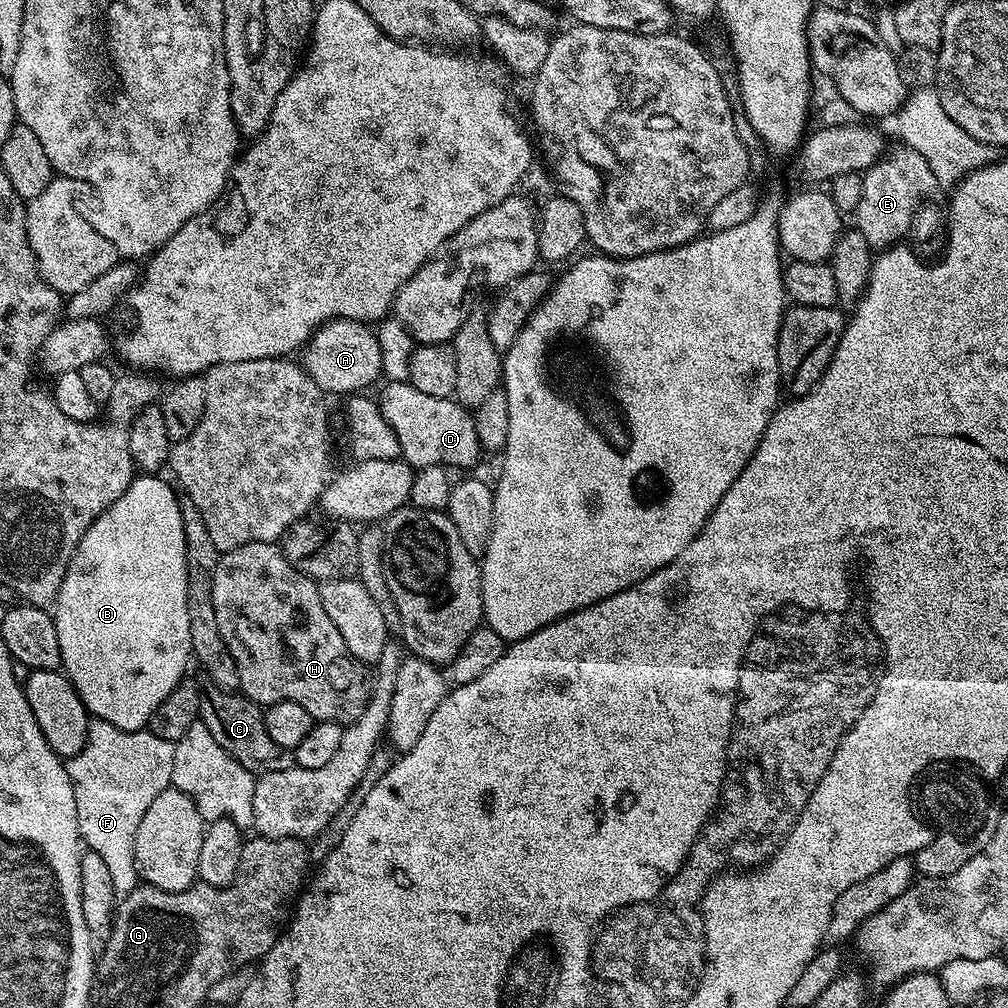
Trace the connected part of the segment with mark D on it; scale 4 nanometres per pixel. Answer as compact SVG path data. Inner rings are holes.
M403 381L388 382L378 395L378 403L386 422L398 434L400 456L419 470L439 464L449 470L472 468L482 457L476 417L456 399L422 394L413 384Z

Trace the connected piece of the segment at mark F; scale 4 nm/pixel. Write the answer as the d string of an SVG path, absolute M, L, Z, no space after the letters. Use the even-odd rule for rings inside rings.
M93 719L88 725L88 737L82 746L80 753L71 757L67 761L66 767L70 774L70 782L74 786L74 806L78 806L78 830L83 847L89 852L100 855L106 861L106 867L110 870L110 879L114 882L114 890L117 897L123 898L130 895L133 890L141 883L140 875L136 869L136 859L134 858L134 838L138 838L138 826L142 823L142 818L146 815L146 810L162 790L169 788L172 782L172 771L174 770L174 750L176 749L173 741L166 738L158 738L151 730L141 730L138 732L127 732L118 726L110 726L110 722L105 720Z

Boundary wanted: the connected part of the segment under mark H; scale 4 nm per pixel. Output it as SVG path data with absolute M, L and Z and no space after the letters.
M254 542L223 553L218 566L214 570L214 586L212 587L214 614L218 617L218 630L222 630L222 642L226 642L226 646L230 650L230 658L234 658L234 666L238 666L239 691L247 696L249 700L261 706L282 702L283 700L298 702L298 706L305 708L311 714L313 721L316 722L335 720L341 726L353 724L358 716L362 714L364 707L368 705L369 673L364 673L367 672L365 665L361 664L359 660L355 660L350 654L350 650L346 650L346 642L342 642L342 634L338 634L334 622L329 622L329 624L318 622L318 608L310 608L310 600L308 600L310 590L288 590L288 574L282 574L283 556L281 549L275 543Z

